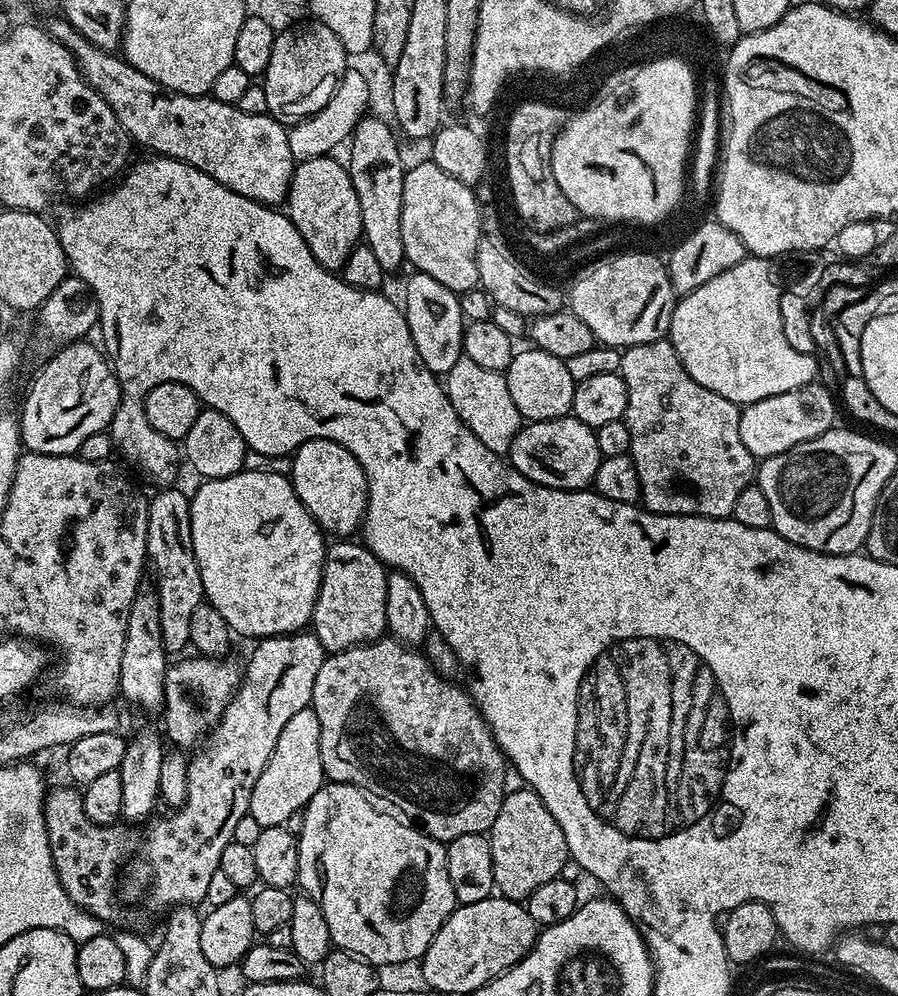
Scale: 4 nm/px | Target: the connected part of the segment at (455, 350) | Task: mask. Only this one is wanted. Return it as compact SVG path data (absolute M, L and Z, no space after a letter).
M416 278L404 288L402 311L410 326L410 338L414 338L414 346L418 346L418 354L424 365L437 374L447 374L458 362L464 351L464 329L466 319L460 309L461 297L442 286L442 282L434 282L427 278Z

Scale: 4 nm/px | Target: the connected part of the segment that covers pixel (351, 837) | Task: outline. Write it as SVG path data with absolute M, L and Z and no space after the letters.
M325 782L310 798L308 807L303 811L304 826L301 828L298 839L298 884L307 895L311 896L320 905L322 914L326 918L326 926L330 926L330 938L333 945L341 952L350 952L353 956L359 956L361 960L373 965L379 964L404 964L407 960L419 961L425 950L434 942L438 930L448 920L448 916L457 908L454 886L450 886L450 874L448 873L448 849L441 841L430 838L419 828L405 822L399 815L391 811L379 812L375 808L367 792L361 788L355 788L353 784L334 784Z

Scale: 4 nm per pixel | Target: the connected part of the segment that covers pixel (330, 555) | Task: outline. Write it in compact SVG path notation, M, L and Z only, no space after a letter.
M336 542L324 553L324 577L312 615L311 631L320 639L325 653L342 652L359 644L370 644L385 635L386 582L384 563L363 543Z

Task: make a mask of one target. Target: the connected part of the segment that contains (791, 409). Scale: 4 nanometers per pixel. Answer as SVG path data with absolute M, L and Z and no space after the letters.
M813 382L790 390L786 394L774 394L747 405L740 414L740 433L746 450L754 458L777 456L810 438L829 431L837 423L837 401L820 385Z

